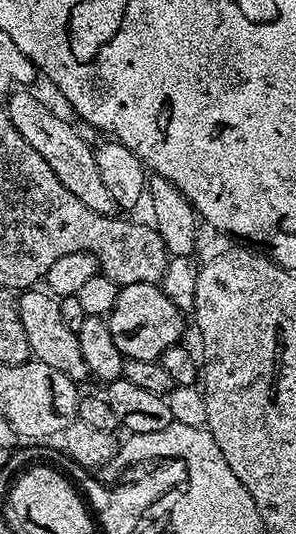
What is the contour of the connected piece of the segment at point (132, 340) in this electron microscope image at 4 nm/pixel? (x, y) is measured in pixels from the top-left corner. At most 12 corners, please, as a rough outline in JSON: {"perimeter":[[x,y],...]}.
{"perimeter":[[125,284],[106,317],[129,360],[181,343],[185,313],[160,284]]}

